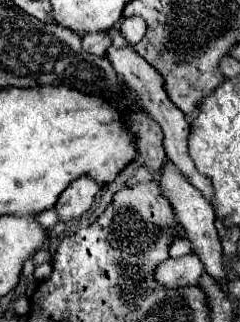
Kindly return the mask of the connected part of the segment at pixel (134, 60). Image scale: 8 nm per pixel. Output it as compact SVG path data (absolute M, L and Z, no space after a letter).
M109 47L107 51L107 59L111 61L113 69L117 71L117 77L127 83L131 87L131 91L135 91L139 95L139 103L141 107L147 111L147 115L151 119L155 119L161 129L163 129L163 135L165 135L165 153L169 159L173 159L175 167L189 179L191 185L195 185L207 199L211 199L211 189L209 189L209 179L205 179L203 175L199 175L199 171L195 169L195 163L189 159L189 153L187 153L187 135L189 135L189 121L185 119L185 115L171 103L171 99L167 97L165 93L165 87L163 87L163 77L161 73L149 65L141 55L135 53L133 47L125 47L125 49L115 49L115 47Z

